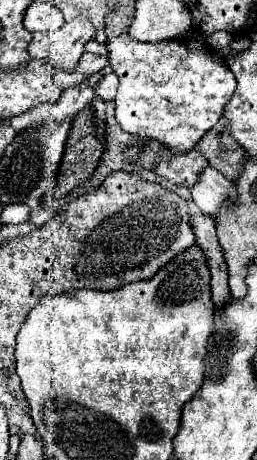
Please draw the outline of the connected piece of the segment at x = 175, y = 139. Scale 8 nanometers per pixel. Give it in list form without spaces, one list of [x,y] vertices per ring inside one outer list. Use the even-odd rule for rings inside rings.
[[[114,31],[114,35],[106,41],[108,47],[108,63],[118,75],[118,95],[116,103],[116,121],[124,131],[130,131],[138,137],[152,137],[176,151],[190,151],[196,141],[212,129],[220,117],[224,107],[230,103],[236,91],[236,79],[232,71],[218,59],[214,59],[212,49],[190,49],[182,41],[160,41],[160,43],[140,43],[134,41],[128,31]]]

